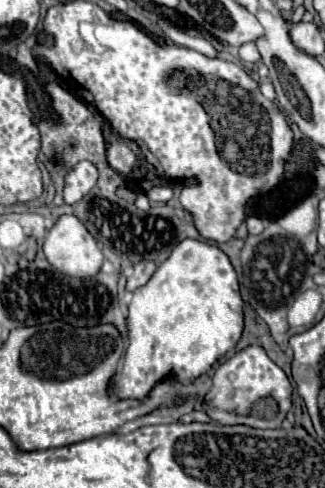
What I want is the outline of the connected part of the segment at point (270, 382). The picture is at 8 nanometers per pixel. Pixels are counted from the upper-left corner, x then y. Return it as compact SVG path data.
M248 346L244 350L240 350L234 358L230 358L228 362L224 362L212 380L212 388L206 392L204 402L202 402L202 410L218 424L244 424L250 428L259 429L278 429L281 427L282 421L286 417L288 411L292 408L292 386L288 376L284 374L284 370L280 366L276 366L264 352L264 348L260 346Z

